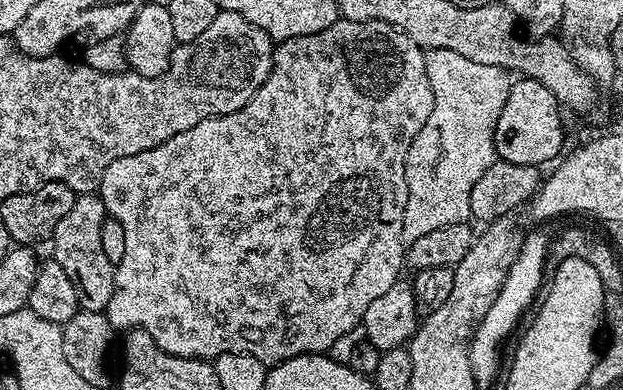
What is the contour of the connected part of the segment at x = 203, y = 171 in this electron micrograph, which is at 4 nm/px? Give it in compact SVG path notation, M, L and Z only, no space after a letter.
M339 17L335 23L328 25L328 29L320 29L320 33L308 33L304 37L292 37L281 40L274 49L274 67L270 71L268 81L258 87L258 91L247 101L236 113L217 115L214 119L200 121L200 125L192 125L192 129L184 129L184 133L176 133L176 137L168 137L156 149L144 149L140 153L132 153L128 157L120 157L120 161L112 161L108 169L104 169L102 184L98 186L97 194L101 195L106 206L107 216L120 225L124 225L124 257L114 268L114 288L112 289L112 301L108 301L104 314L108 317L111 327L115 329L141 329L146 331L168 353L176 357L188 357L189 359L205 359L213 361L220 358L224 353L244 353L260 360L261 363L273 365L283 363L297 355L317 355L329 352L332 341L336 337L344 337L348 329L359 326L368 310L368 305L381 297L386 290L392 289L394 283L399 282L401 271L404 271L404 240L402 230L404 229L404 209L408 205L408 181L406 180L406 158L412 141L424 129L428 121L428 113L432 113L432 85L428 81L428 69L426 68L426 51L408 33L396 29L379 19L368 21L352 21Z

